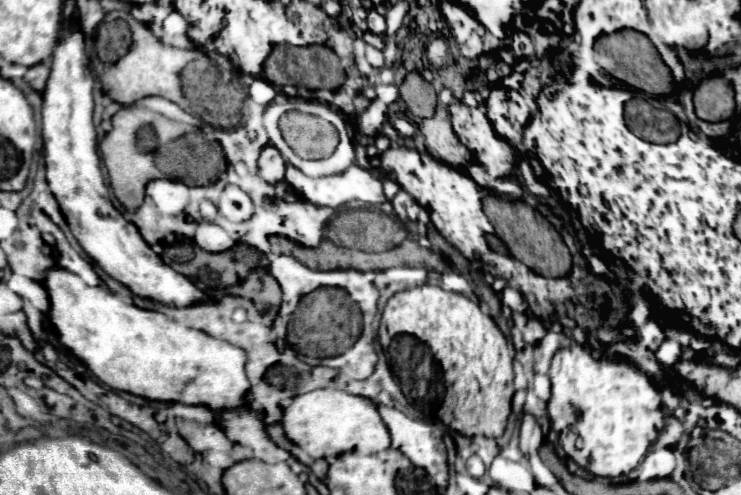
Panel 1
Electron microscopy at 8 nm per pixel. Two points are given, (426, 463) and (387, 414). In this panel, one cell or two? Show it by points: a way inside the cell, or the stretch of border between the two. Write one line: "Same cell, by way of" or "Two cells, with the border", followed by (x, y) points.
Same cell, by way of (423, 460)

